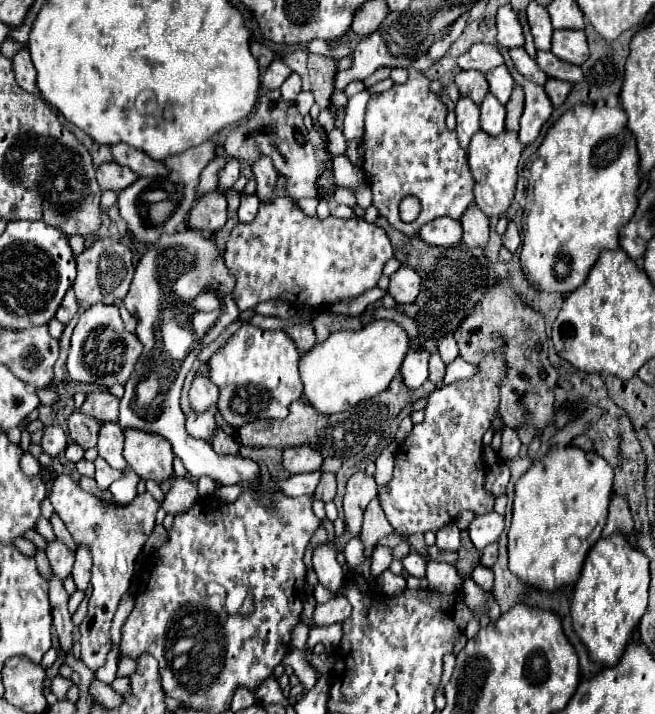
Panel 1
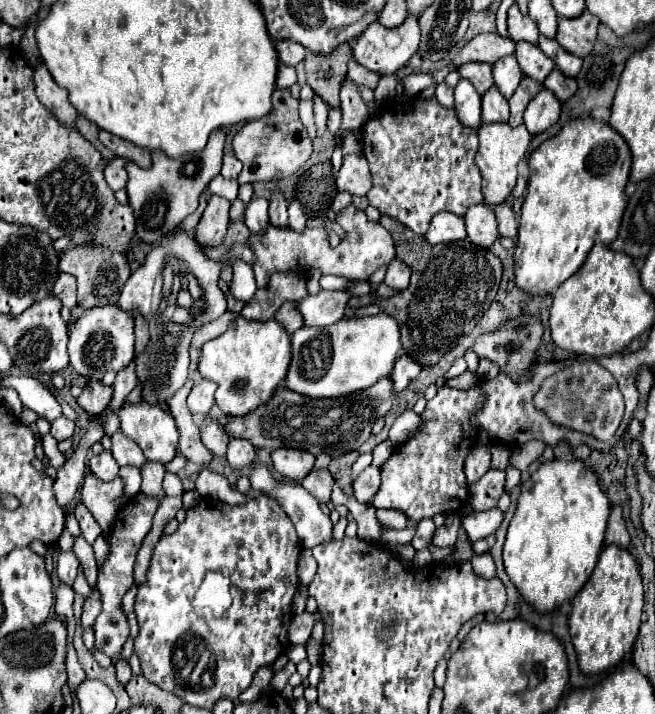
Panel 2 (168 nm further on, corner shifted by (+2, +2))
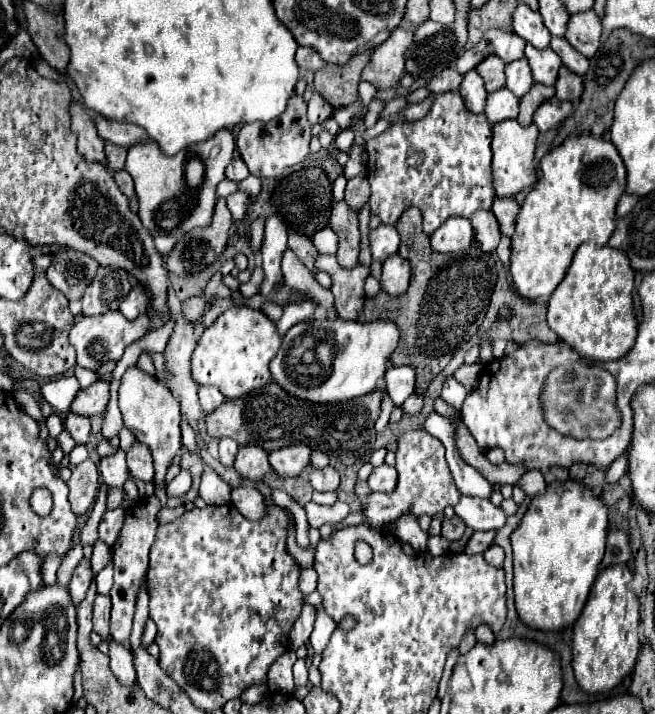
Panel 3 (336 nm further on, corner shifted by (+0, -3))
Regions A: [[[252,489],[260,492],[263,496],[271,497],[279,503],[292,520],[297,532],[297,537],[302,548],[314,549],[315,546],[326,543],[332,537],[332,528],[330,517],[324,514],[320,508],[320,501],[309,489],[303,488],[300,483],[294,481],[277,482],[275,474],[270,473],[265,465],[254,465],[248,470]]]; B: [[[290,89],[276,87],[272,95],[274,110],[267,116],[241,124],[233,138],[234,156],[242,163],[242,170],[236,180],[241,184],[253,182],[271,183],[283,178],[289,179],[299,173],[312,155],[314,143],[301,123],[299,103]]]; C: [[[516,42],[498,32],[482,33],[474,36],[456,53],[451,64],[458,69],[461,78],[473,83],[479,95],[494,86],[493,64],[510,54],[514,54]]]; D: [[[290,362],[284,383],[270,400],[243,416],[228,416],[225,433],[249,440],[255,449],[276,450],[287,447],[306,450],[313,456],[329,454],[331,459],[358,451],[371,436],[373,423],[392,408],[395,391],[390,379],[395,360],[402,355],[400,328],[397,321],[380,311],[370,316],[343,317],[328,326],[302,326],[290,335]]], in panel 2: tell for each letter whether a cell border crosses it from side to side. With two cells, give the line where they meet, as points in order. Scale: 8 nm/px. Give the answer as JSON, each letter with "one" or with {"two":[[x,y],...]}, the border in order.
{"A":"one","B":"one","C":{"two":[[492,65],[486,61],[471,61],[457,68]]},"D":{"two":[[389,377],[382,377],[369,387],[336,397],[311,397],[282,384]]}}

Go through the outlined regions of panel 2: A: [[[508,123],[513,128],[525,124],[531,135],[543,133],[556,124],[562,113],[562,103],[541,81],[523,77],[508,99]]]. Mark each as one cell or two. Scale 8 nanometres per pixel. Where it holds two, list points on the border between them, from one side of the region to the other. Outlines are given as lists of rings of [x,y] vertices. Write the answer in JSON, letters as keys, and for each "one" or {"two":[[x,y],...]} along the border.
{"A":{"two":[[543,86],[528,102],[523,113],[524,122]]}}

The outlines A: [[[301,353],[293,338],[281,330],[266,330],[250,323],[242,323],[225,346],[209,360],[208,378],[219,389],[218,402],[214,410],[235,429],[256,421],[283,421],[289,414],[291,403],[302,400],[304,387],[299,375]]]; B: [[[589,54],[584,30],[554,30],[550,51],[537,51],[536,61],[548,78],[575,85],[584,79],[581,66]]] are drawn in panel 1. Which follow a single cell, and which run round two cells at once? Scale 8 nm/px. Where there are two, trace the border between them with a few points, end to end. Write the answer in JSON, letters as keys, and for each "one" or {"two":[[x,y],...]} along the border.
{"A":"one","B":{"two":[[549,51],[560,60],[580,67]]}}

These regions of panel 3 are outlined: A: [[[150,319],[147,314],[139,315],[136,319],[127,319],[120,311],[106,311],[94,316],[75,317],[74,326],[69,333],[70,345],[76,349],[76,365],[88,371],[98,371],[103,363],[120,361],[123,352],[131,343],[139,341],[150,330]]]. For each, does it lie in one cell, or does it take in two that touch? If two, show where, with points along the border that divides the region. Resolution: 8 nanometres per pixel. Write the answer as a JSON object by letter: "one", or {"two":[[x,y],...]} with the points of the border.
{"A":"one"}

